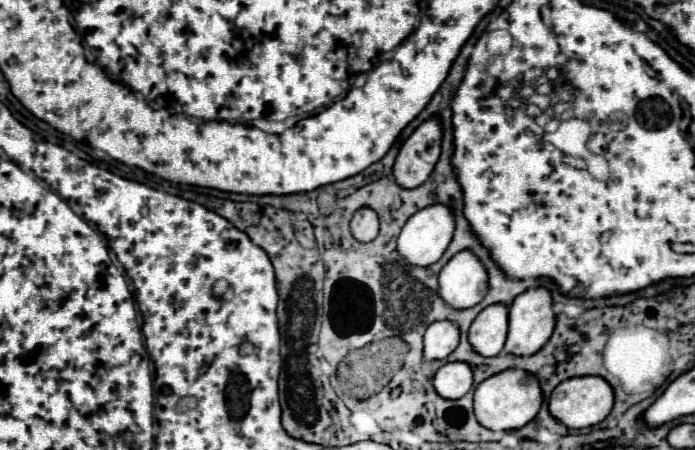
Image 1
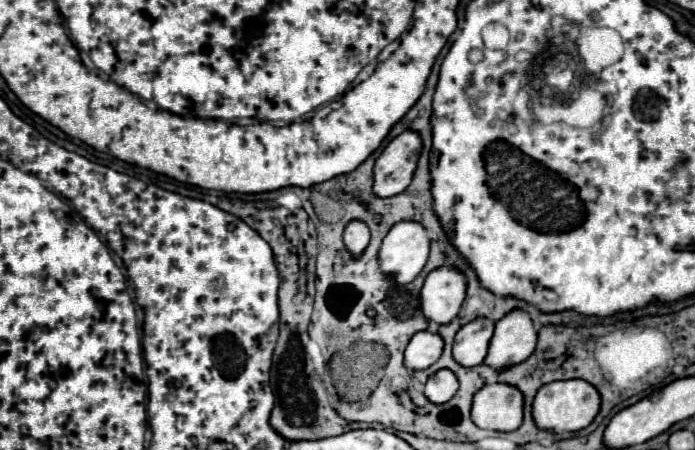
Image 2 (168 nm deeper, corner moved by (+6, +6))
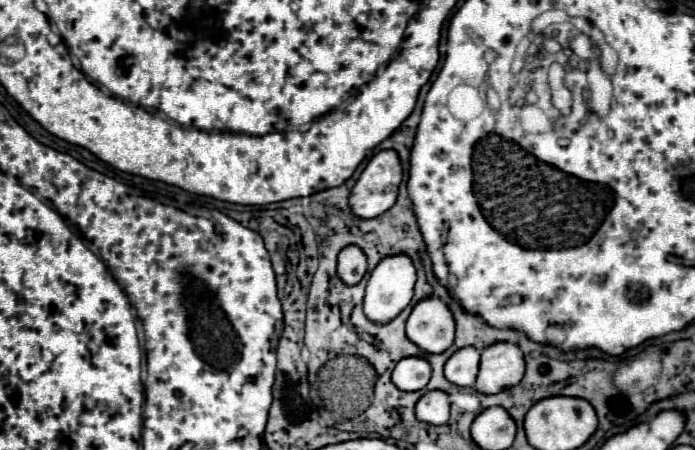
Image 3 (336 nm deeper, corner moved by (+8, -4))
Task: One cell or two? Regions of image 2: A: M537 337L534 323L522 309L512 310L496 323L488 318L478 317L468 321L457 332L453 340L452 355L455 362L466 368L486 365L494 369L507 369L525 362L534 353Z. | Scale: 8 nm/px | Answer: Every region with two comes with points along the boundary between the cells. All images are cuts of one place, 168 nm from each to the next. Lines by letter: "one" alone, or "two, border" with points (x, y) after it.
A: two, border (495, 323), (489, 344), (483, 364)

